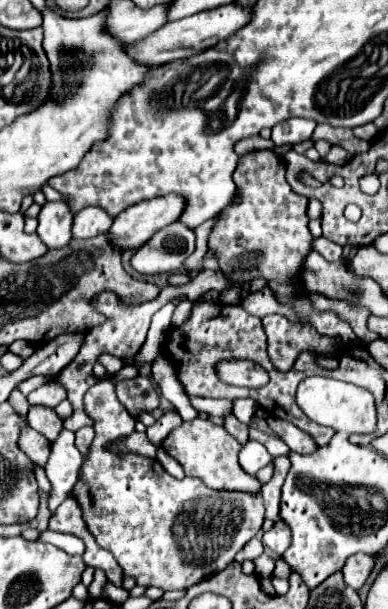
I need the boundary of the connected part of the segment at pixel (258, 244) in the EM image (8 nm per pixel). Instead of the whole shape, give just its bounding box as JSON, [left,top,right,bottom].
[207,150,367,348]

